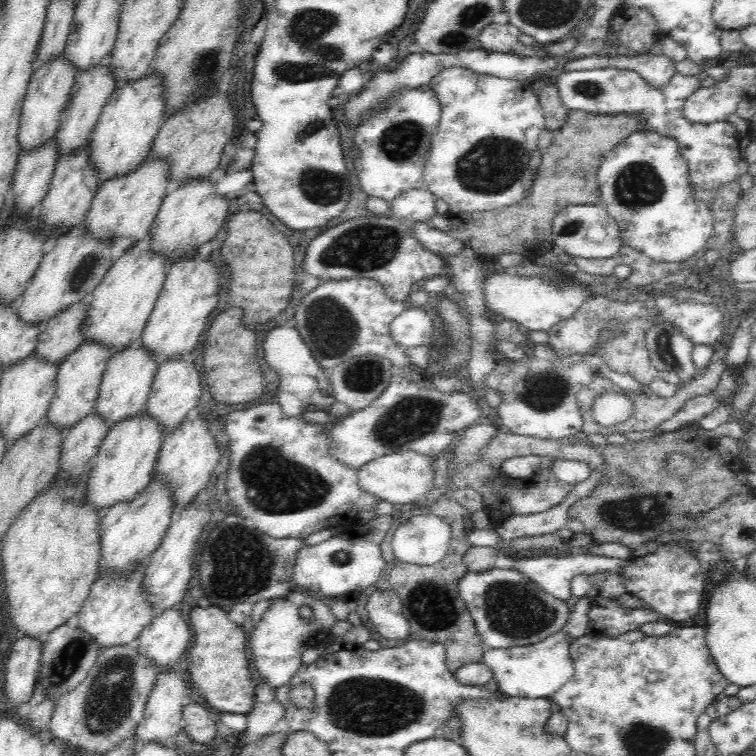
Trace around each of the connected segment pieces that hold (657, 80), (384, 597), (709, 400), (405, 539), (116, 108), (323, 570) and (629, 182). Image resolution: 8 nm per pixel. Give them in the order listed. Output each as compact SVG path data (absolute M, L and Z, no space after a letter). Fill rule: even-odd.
M657 51L631 54L620 57L620 62L624 62L624 69L634 70L645 81L648 86L653 86L656 90L662 90L664 86L670 84L670 78L675 74L674 63L670 61L668 54Z
M376 589L368 599L366 612L371 625L386 640L406 642L410 623L403 612L402 602L393 591Z
M712 390L710 394L690 398L682 407L682 410L678 410L671 419L664 421L659 426L658 431L670 432L680 429L687 424L702 424L705 414L717 405L713 395L714 391Z
M415 515L394 531L391 549L395 560L432 566L445 557L451 541L451 526L434 515Z
M155 74L138 78L115 90L104 106L89 138L89 161L98 175L98 187L134 173L146 160L153 140L164 122L161 80Z
M392 514L376 515L370 520L370 530L362 536L348 538L348 540L332 536L324 542L300 547L294 558L291 581L329 597L339 597L345 601L352 600L355 593L372 586L385 567L381 546L392 528L392 522Z
M656 131L634 132L622 144L615 146L610 154L606 154L599 168L596 176L600 194L594 205L606 210L615 220L621 230L622 245L662 264L688 263L707 248L713 238L714 218L706 204L692 199L688 163L672 137L662 136Z

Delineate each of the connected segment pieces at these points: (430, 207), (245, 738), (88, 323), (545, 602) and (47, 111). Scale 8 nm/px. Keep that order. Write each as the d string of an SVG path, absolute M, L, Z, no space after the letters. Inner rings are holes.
M422 186L394 198L390 203L390 213L392 217L398 217L408 223L426 224L436 214L435 201L436 198L428 188Z
M260 684L256 688L254 704L246 715L246 730L242 732L240 748L250 746L259 739L272 734L274 725L284 718L284 707L274 699L274 691L266 685Z
M136 247L126 250L126 254L109 268L88 298L88 312L80 330L81 339L105 346L110 357L126 350L131 343L140 341L166 278L164 264L164 259L150 250L140 252L140 248Z
M492 568L476 574L467 572L457 589L473 620L484 649L531 645L563 629L570 616L566 601L546 594L517 570Z
M63 54L58 58L52 58L42 68L38 68L32 73L23 100L18 125L17 141L21 152L38 150L54 138L59 118L65 109L66 103L70 100L73 82L76 77L75 68L65 61Z

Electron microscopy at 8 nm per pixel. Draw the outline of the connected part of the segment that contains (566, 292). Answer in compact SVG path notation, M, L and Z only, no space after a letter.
M513 271L491 273L484 280L484 299L493 312L514 320L532 332L550 332L556 324L574 316L582 303L593 298L579 284L558 286L547 278L520 278Z

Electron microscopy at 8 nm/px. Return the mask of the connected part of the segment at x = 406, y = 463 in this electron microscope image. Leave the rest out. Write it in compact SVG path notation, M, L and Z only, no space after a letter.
M395 452L376 458L357 468L357 485L380 502L390 502L397 508L415 506L424 500L433 481L434 459L415 452Z

